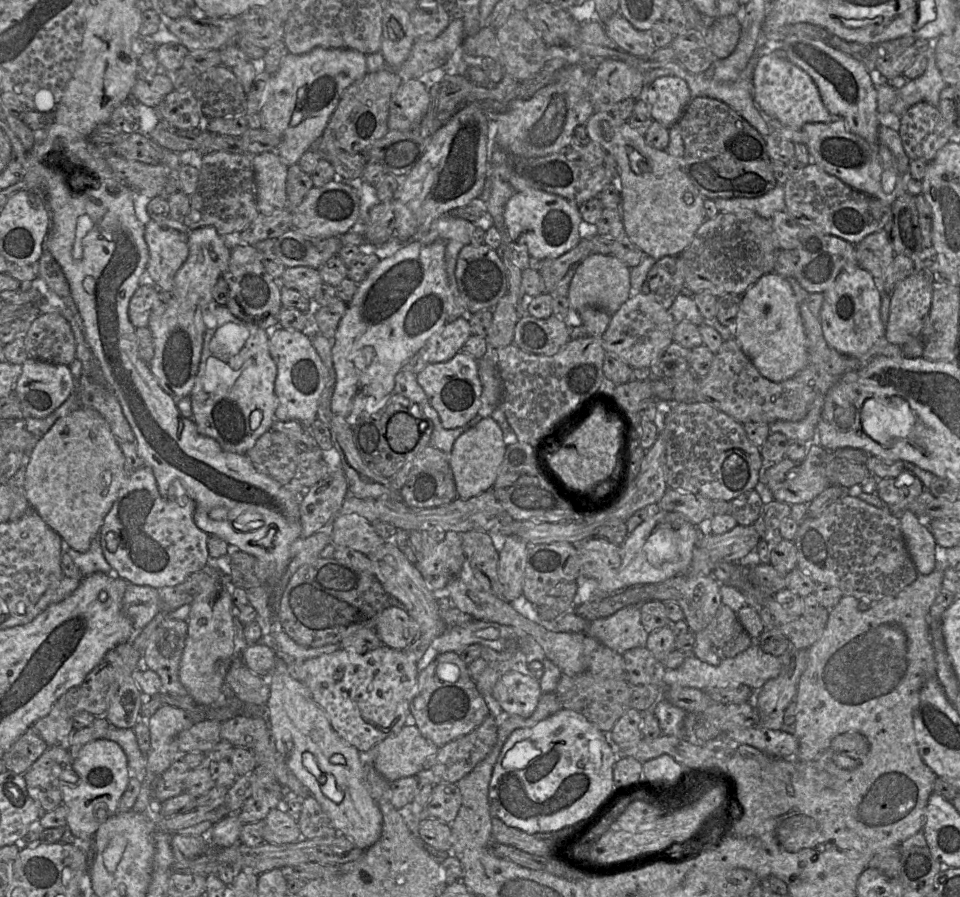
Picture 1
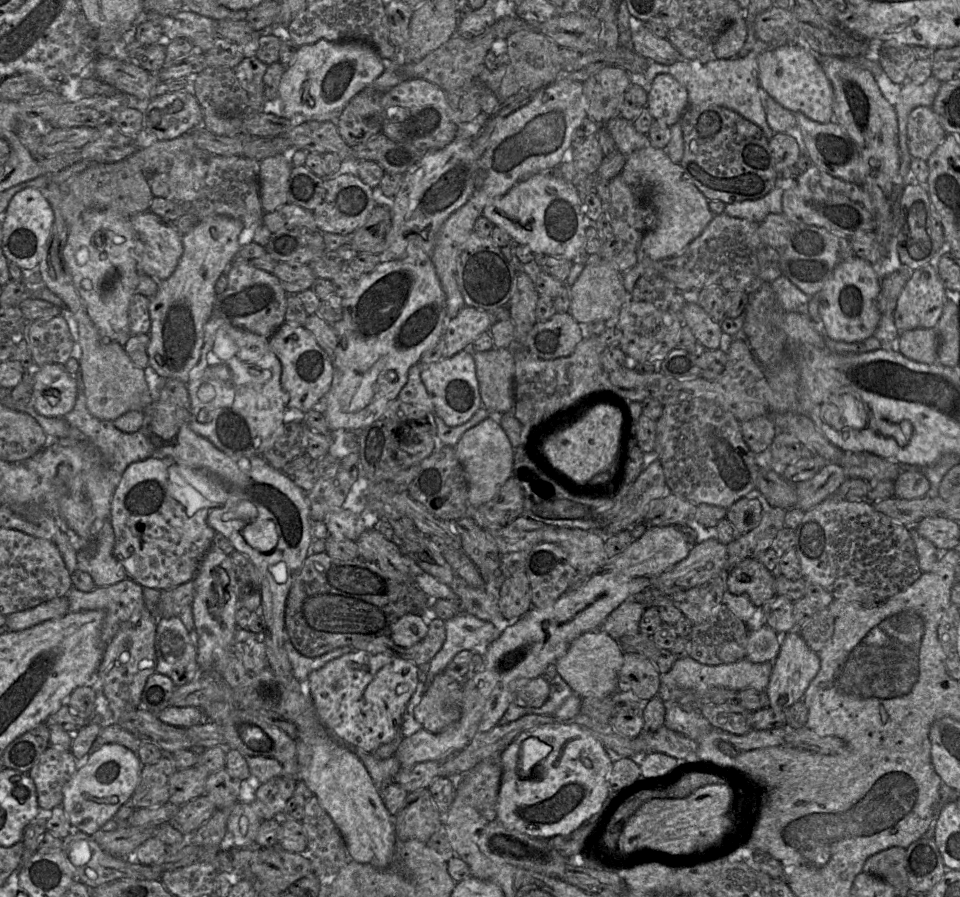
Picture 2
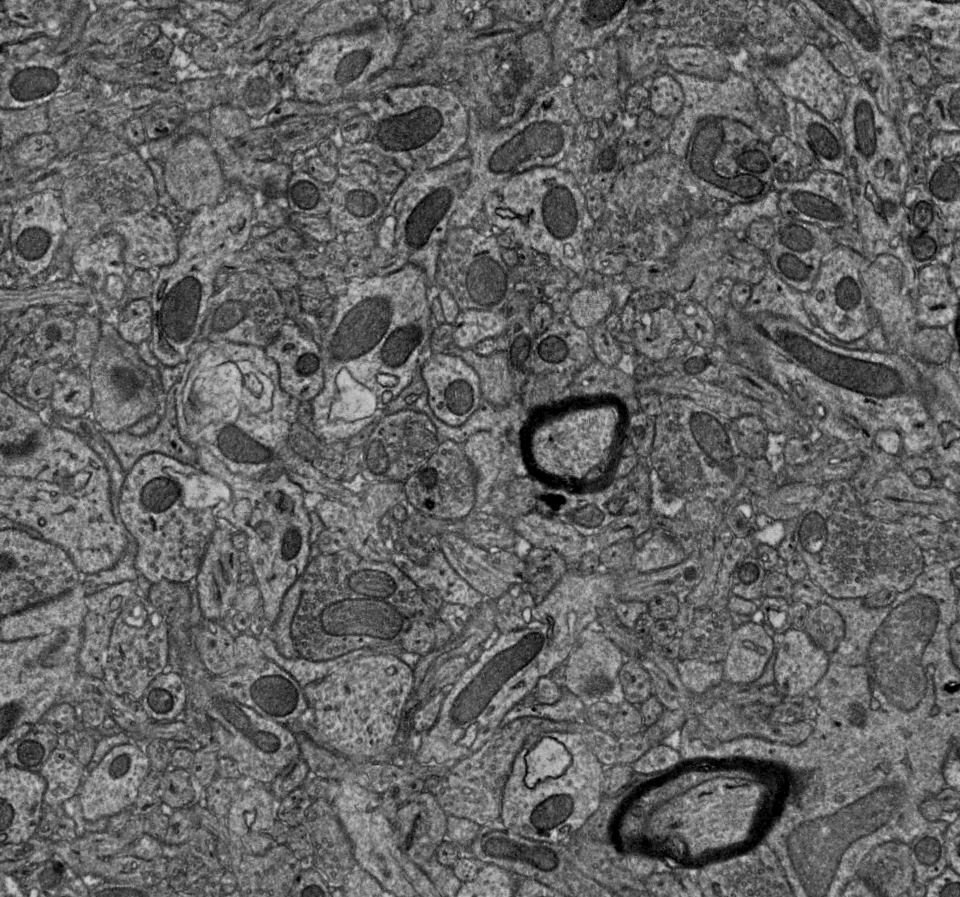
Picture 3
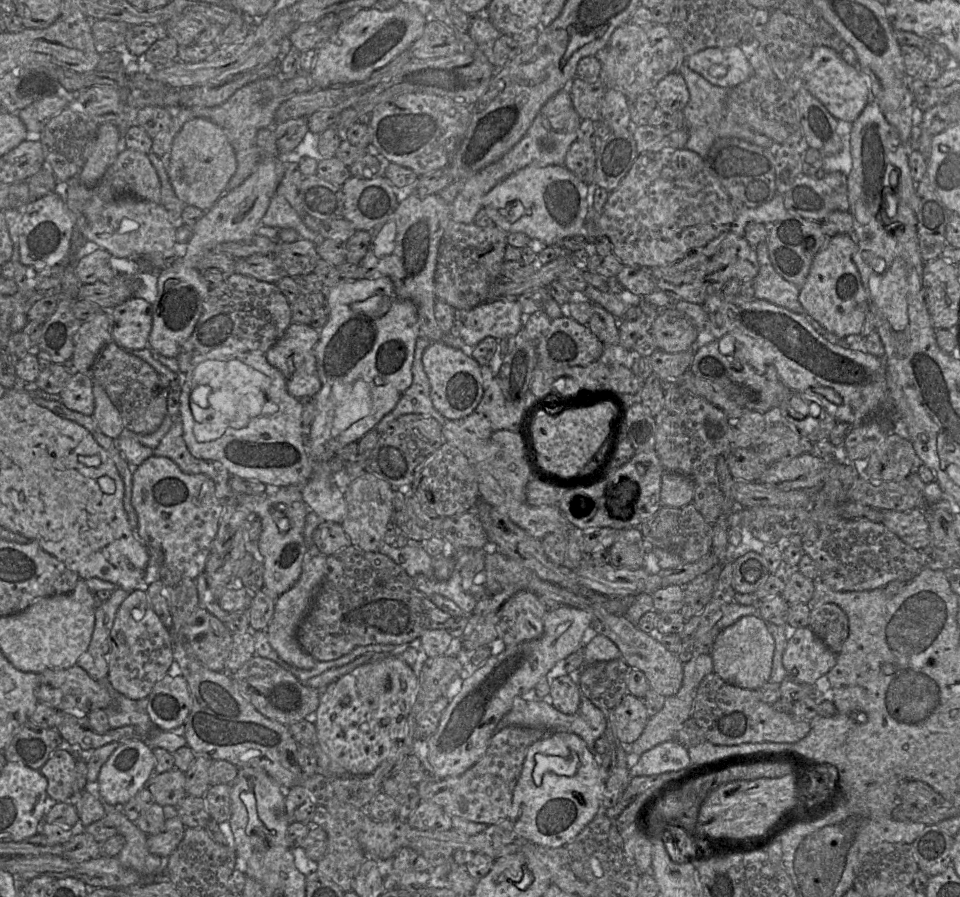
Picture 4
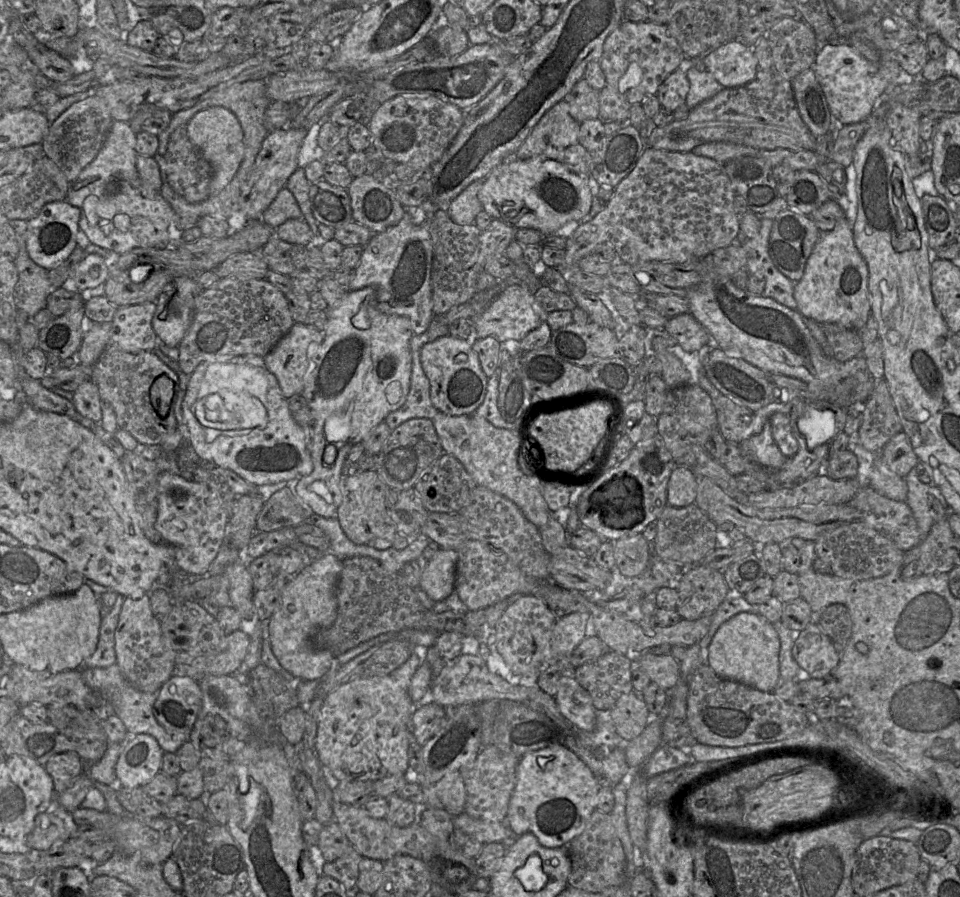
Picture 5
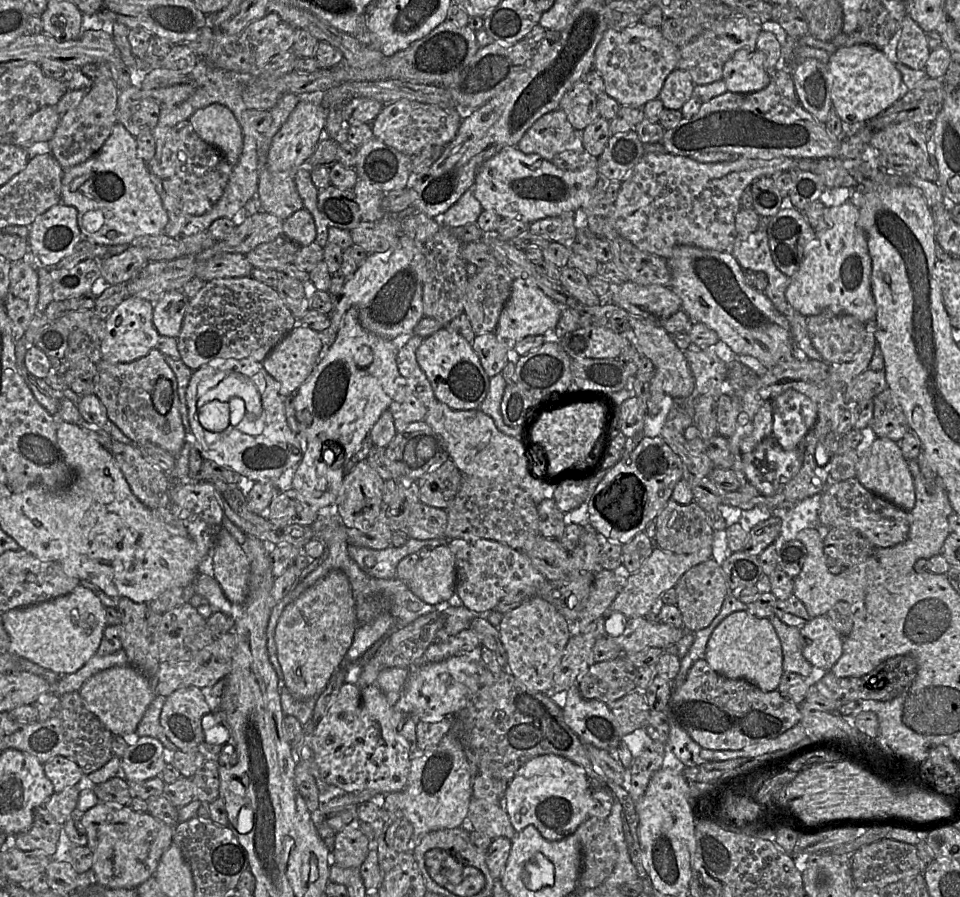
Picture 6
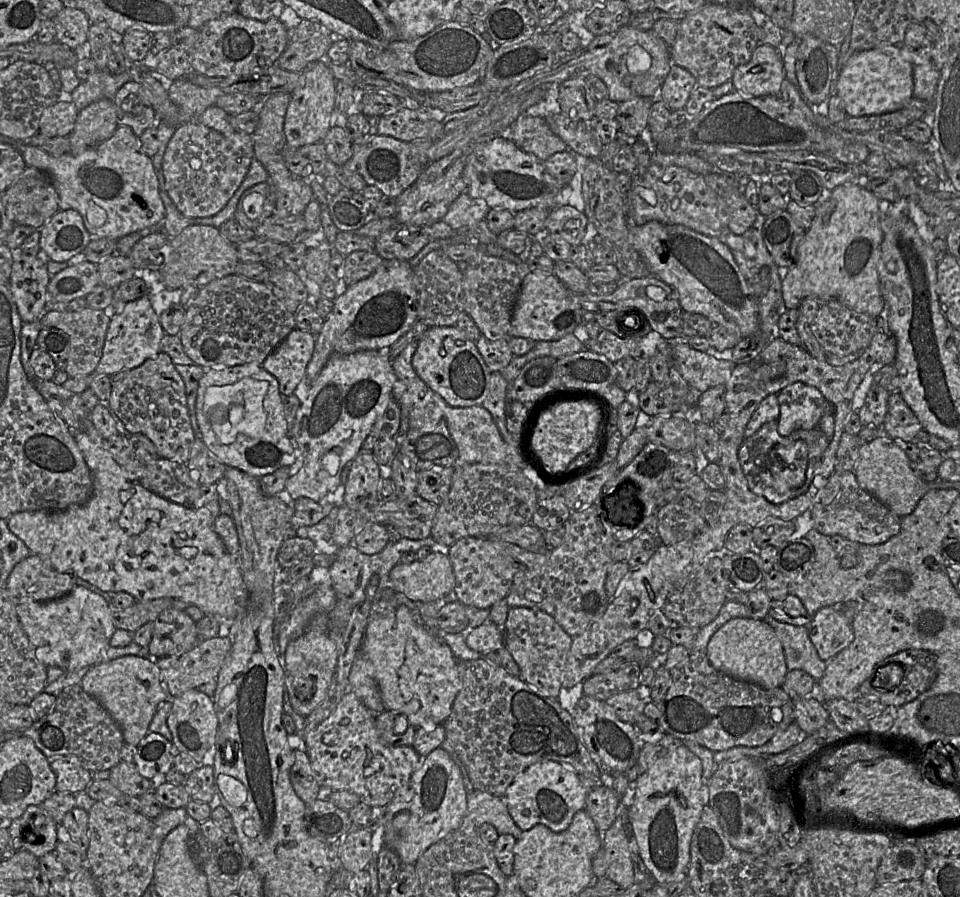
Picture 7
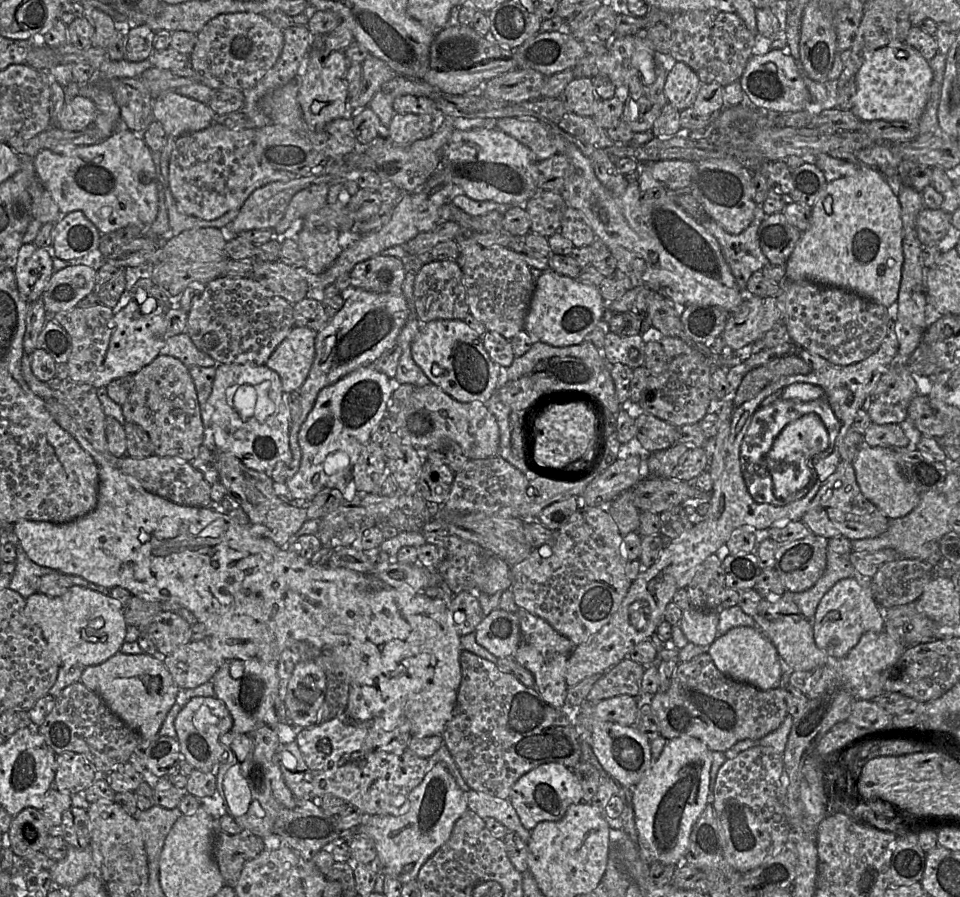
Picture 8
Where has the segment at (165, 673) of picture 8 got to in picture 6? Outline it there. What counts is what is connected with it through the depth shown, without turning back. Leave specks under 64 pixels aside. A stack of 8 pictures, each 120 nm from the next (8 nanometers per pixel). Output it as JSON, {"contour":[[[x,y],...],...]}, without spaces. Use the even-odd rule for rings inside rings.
{"contour":[[[129,664],[96,673],[84,682],[79,693],[85,707],[96,715],[113,735],[123,737],[135,733],[146,709],[156,696],[150,679]]]}

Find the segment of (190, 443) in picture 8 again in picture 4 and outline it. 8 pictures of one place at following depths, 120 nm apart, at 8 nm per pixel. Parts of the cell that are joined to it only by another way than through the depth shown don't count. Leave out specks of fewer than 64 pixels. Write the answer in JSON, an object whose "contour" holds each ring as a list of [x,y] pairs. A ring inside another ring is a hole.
{"contour":[[[115,342],[107,344],[99,353],[91,368],[93,383],[98,383],[106,392],[111,402],[119,410],[125,428],[136,434],[151,434],[163,422],[167,414],[168,381],[160,376],[148,363],[119,347]]]}

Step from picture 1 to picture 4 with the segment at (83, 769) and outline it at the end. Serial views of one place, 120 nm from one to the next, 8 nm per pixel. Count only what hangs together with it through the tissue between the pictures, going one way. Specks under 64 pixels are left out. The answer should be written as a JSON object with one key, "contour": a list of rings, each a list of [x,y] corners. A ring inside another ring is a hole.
{"contour":[[[130,740],[122,743],[102,766],[97,783],[99,797],[108,806],[121,807],[140,790],[147,787],[155,774],[156,758],[144,741]]]}

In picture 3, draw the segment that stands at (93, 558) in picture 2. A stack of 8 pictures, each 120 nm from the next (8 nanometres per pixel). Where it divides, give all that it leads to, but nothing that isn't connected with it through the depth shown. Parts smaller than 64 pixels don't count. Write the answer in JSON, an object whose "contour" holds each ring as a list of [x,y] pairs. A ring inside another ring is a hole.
{"contour":[[[122,520],[120,530],[126,537],[127,546],[120,559],[111,567],[93,574],[82,574],[83,581],[90,581],[98,586],[110,586],[123,581],[136,582],[141,576],[135,568],[137,542],[127,530]]]}

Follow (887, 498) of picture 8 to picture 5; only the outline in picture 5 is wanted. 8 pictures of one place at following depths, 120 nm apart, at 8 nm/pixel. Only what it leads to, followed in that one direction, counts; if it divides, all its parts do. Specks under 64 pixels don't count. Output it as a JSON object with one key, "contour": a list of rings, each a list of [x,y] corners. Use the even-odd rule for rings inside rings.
{"contour":[[[879,454],[869,473],[868,485],[889,499],[896,501],[906,501],[907,499],[908,486],[905,478],[891,471]]]}

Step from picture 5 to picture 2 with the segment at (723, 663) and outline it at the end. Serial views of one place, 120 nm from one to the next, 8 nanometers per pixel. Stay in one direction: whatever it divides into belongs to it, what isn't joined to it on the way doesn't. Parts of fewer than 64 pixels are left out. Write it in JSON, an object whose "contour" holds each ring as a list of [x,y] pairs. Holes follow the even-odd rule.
{"contour":[[[765,624],[749,631],[745,658],[753,663],[775,661],[780,648],[780,635]]]}

